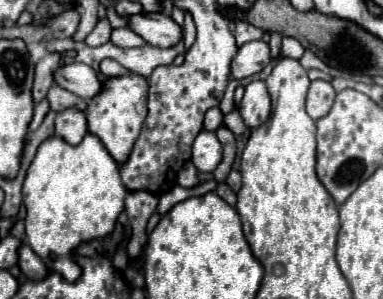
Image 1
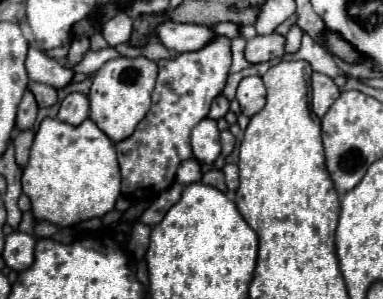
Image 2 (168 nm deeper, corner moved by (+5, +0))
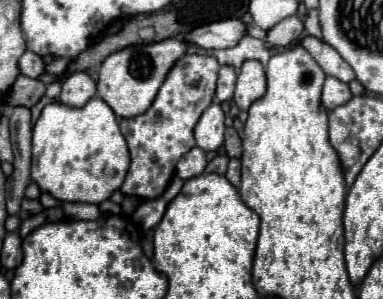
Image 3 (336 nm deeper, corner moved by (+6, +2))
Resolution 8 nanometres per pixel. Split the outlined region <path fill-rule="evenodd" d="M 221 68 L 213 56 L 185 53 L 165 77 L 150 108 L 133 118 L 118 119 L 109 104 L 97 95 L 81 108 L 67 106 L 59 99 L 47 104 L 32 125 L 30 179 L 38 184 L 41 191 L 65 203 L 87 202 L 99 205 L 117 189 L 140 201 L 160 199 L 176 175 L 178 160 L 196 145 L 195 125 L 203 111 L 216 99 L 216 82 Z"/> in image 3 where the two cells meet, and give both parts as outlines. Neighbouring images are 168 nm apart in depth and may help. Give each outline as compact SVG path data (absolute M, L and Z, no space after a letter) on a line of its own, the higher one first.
M185 53L169 71L155 100L146 112L120 119L119 127L127 141L131 164L120 191L138 200L160 199L176 175L178 160L196 145L195 125L216 99L216 82L222 67L213 56Z
M95 95L81 106L74 108L57 99L47 104L39 119L32 125L32 163L30 179L38 184L41 191L48 192L62 202L87 202L101 204L108 200L115 190L120 189L125 181L131 164L129 148L119 127L120 119L109 104Z

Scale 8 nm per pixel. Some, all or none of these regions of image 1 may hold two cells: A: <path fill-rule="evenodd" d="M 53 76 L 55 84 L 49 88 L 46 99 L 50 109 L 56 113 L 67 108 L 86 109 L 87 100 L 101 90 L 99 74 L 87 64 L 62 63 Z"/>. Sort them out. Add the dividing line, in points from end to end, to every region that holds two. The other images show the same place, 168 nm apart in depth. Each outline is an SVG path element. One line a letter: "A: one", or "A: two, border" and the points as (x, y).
A: two, border (55, 84), (68, 89), (86, 100)

